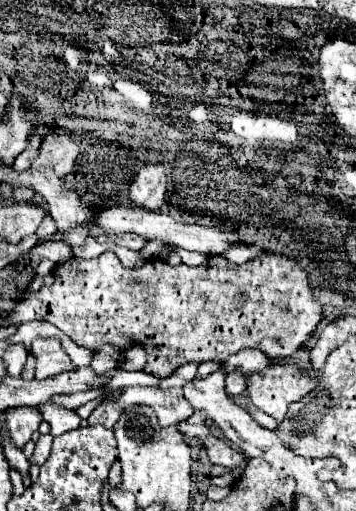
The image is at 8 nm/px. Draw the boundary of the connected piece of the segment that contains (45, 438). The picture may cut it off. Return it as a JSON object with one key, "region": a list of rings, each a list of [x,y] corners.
{"region":[[[40,435],[40,439],[36,441],[34,455],[28,461],[32,465],[42,465],[48,459],[48,455],[50,455],[50,445],[52,445],[52,435]]]}

